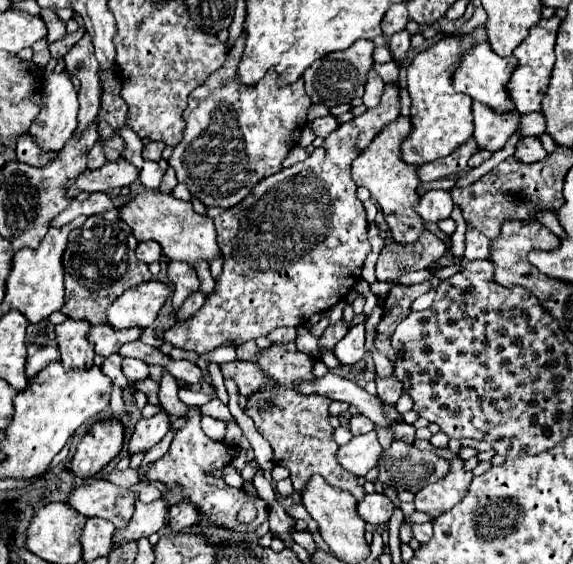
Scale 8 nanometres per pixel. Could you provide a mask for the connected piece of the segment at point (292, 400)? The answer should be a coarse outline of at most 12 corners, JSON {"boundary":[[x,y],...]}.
{"boundary":[[296,343],[252,359],[276,387],[244,411],[302,493],[314,475],[358,501],[366,491],[340,467],[332,401],[304,395],[314,359]]}

